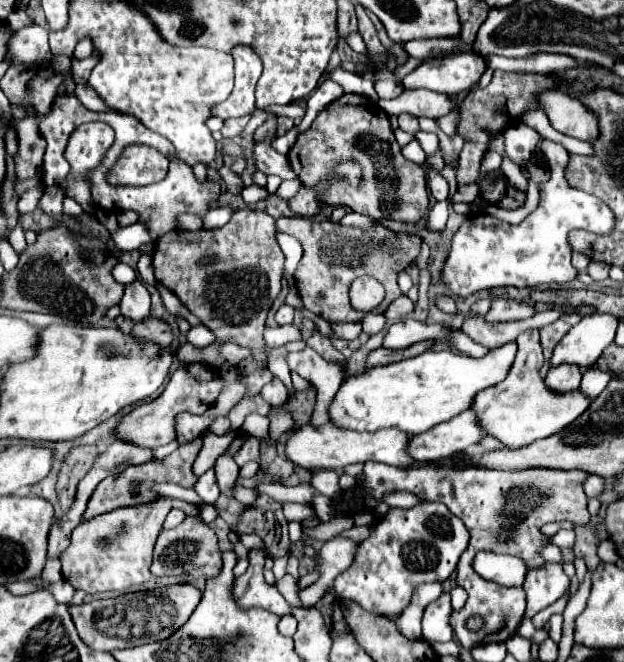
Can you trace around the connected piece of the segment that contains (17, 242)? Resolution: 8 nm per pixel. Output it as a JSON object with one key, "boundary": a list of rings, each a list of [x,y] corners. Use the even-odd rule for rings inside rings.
{"boundary":[[[19,213],[19,217],[17,217],[17,225],[15,225],[15,229],[9,233],[9,243],[13,245],[13,249],[17,251],[17,253],[21,253],[23,249],[25,249],[25,231],[23,231],[23,227],[21,227],[21,213]]]}

